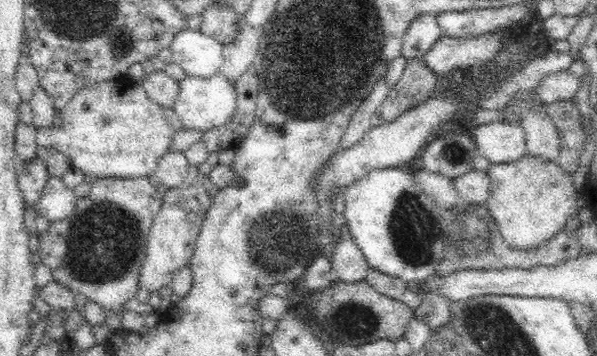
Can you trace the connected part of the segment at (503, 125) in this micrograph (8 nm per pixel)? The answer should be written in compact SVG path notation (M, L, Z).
M504 121L476 127L470 132L476 155L494 164L512 164L528 155L525 130Z

